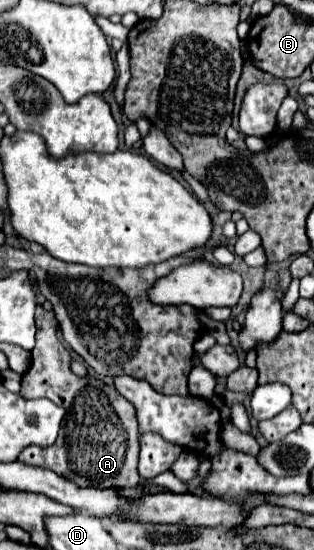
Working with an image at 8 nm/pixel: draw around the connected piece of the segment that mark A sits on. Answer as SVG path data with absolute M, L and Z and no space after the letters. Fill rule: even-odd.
M38 307L36 309L36 325L38 325L36 347L30 351L32 363L22 377L20 395L24 399L46 397L54 405L64 407L66 417L62 421L64 429L60 431L62 435L58 437L58 443L54 443L50 447L30 445L24 449L24 453L18 459L26 461L28 465L48 467L48 469L56 471L58 475L70 479L78 487L90 487L92 485L98 489L106 489L106 487L134 487L134 485L138 485L138 471L136 471L136 465L138 465L138 421L136 421L134 405L130 401L126 401L116 391L114 385L106 385L104 381L94 379L94 377L78 377L70 371L70 353L58 341L58 321L56 321L52 311L44 311L42 307Z

